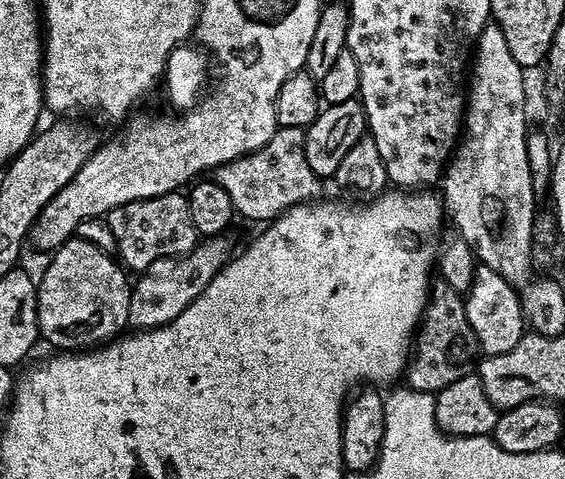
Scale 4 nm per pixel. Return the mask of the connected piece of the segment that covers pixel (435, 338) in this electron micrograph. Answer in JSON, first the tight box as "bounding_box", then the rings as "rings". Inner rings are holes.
{"bounding_box":[406,282,482,393],"rings":[[[437,282],[431,288],[424,316],[420,318],[420,325],[416,328],[414,346],[406,368],[407,386],[416,391],[435,393],[446,389],[446,385],[454,385],[454,381],[462,381],[462,377],[477,370],[482,352],[474,329],[470,329],[464,301],[465,296],[446,282]]]}

